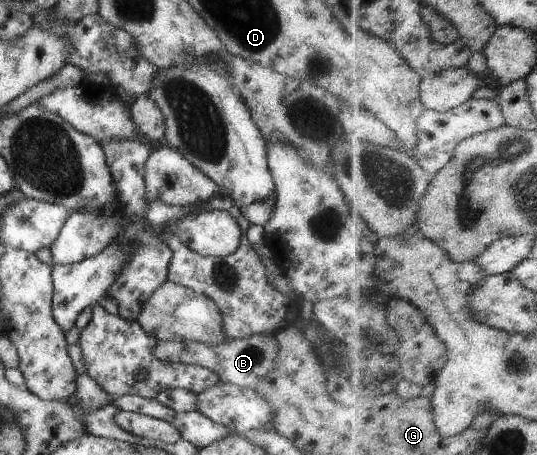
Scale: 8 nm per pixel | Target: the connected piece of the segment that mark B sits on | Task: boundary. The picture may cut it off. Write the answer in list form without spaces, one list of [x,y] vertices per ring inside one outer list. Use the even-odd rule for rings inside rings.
[[[252,334],[243,338],[233,338],[227,343],[219,343],[219,345],[156,340],[151,349],[151,355],[155,359],[161,359],[167,363],[181,363],[209,369],[209,371],[217,373],[220,381],[255,390],[257,381],[263,379],[269,369],[273,369],[273,361],[277,355],[277,343],[272,334]]]

